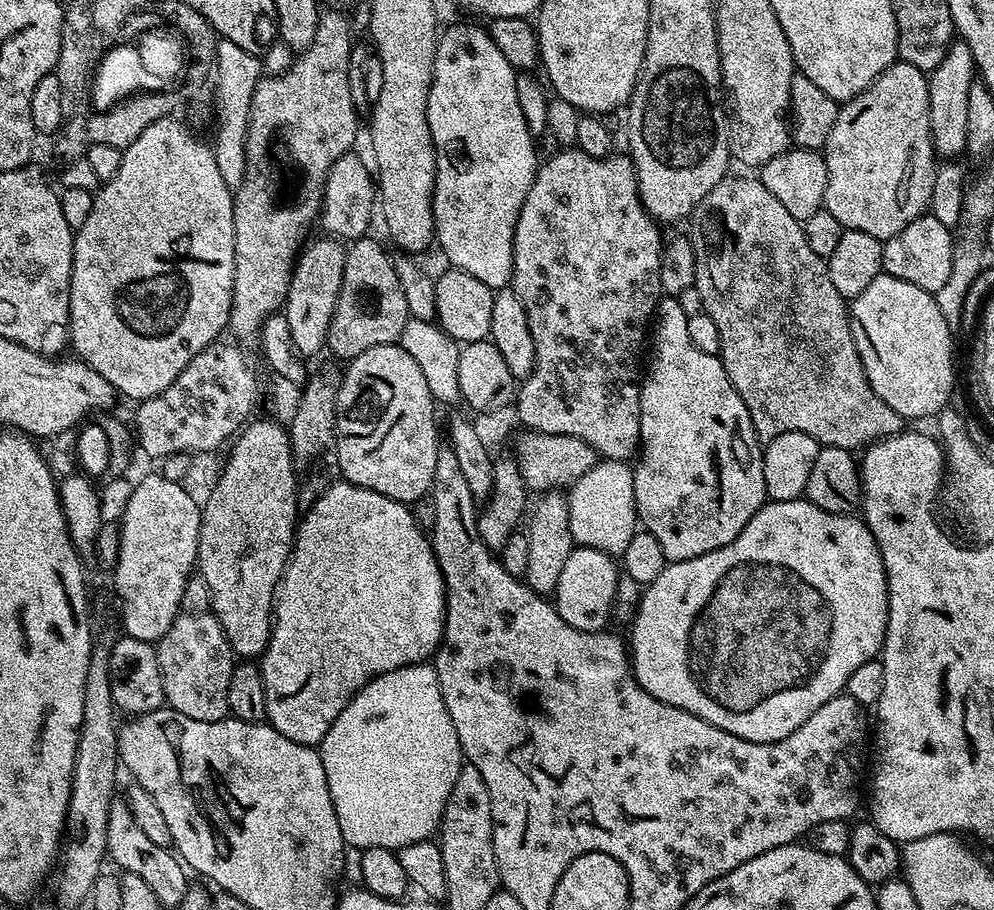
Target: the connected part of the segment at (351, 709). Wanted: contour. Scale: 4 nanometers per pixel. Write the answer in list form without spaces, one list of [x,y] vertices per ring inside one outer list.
[[[428,662],[402,666],[398,670],[390,670],[380,676],[372,677],[372,681],[365,688],[361,688],[355,698],[340,711],[338,718],[334,718],[330,730],[318,745],[318,751],[322,758],[322,766],[326,770],[326,782],[330,786],[330,798],[334,802],[334,814],[338,814],[338,826],[342,830],[342,838],[345,845],[352,847],[353,844],[356,850],[365,848],[399,850],[419,840],[429,839],[440,827],[440,820],[444,817],[444,807],[450,798],[450,790],[454,790],[454,782],[458,782],[460,765],[465,763],[464,751],[460,749],[458,742],[458,730],[454,730],[454,722],[446,710],[446,702],[442,702],[438,674],[435,667]]]

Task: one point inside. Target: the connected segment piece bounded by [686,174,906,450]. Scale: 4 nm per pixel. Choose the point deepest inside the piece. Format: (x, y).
(786, 341)

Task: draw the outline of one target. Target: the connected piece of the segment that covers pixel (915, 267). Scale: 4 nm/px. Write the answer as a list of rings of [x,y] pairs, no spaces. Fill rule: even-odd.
[[[932,215],[919,216],[898,234],[883,241],[881,262],[887,275],[902,278],[902,282],[910,282],[910,286],[918,286],[918,290],[935,294],[950,279],[957,245],[952,241],[951,230],[938,217]]]

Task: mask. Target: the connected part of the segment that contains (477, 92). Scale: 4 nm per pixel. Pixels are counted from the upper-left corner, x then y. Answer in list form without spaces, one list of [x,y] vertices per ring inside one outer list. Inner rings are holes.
[[[456,24],[453,28],[443,29],[442,35],[436,41],[436,53],[434,54],[434,70],[432,71],[432,85],[428,95],[428,121],[430,122],[430,134],[434,138],[434,150],[436,151],[436,189],[432,199],[434,210],[434,233],[435,243],[440,243],[444,251],[447,263],[451,267],[462,270],[466,274],[474,274],[478,282],[486,282],[494,290],[506,288],[511,285],[512,271],[514,270],[514,230],[518,222],[518,214],[526,202],[526,194],[536,177],[538,159],[536,160],[536,144],[531,130],[526,126],[526,118],[522,114],[522,106],[518,106],[518,90],[516,89],[517,69],[512,63],[494,46],[487,31],[483,27],[475,28],[472,24]]]

